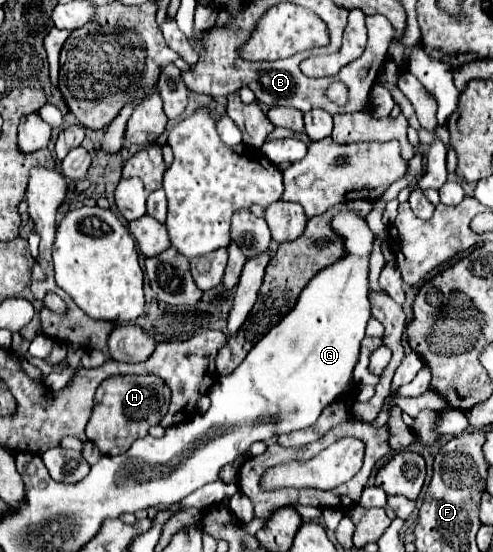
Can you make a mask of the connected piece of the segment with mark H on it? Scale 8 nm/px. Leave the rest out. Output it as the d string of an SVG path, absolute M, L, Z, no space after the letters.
M116 374L112 378L106 378L96 390L94 410L86 426L86 436L106 456L124 454L132 446L134 440L148 436L148 430L160 424L160 420L164 418L168 410L168 404L170 404L170 390L160 376L156 374L146 374L146 376Z

